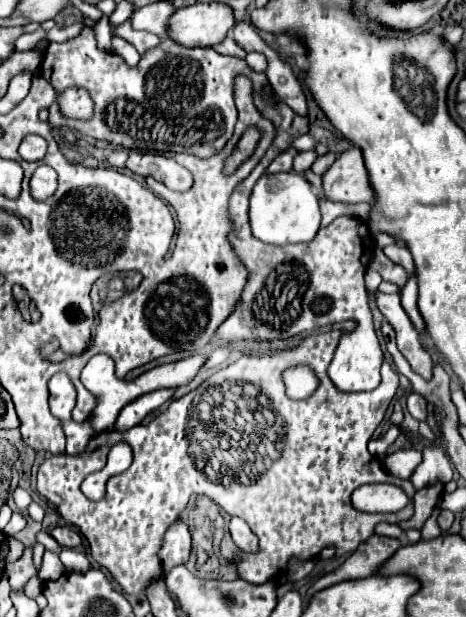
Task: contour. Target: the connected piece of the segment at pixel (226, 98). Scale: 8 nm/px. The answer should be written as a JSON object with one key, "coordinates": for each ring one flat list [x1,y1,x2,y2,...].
{"coordinates":[[86,26,78,38,62,42,62,44,52,42,46,48,46,56,44,56,40,74,44,74,44,78,48,82,52,78,52,86,58,94,62,94,66,88,84,88,90,92,90,98,94,100,94,114,90,120,66,118,60,112,60,104,58,102,52,104,50,106,50,122,54,126,74,128,84,136,90,136,96,140,106,140,110,144,124,146,124,148,136,148,142,152,172,152,174,150,174,152,188,152,188,154,194,154,198,158,212,156,216,150,220,150,228,142,230,134,234,132,236,106,234,106,234,98,232,98,232,84,234,84,236,74,246,74,254,82,256,108,266,118,272,118,272,122,276,122,276,128,280,128,278,134,286,140,286,146,292,146,292,142,298,136,308,134,308,116,296,114,294,110,290,110,290,106,286,106,280,100,264,100,262,98,264,86,270,86,264,72,252,70,246,64,246,60,242,60,242,58,218,54,214,48,180,46,172,38,162,40,156,48,148,50,136,66,128,66,118,54,98,50,96,40,94,40,94,32,90,26]]}

